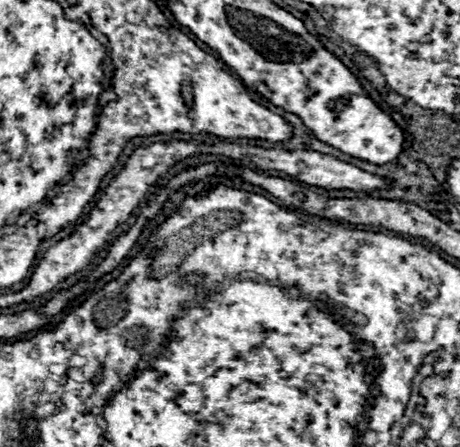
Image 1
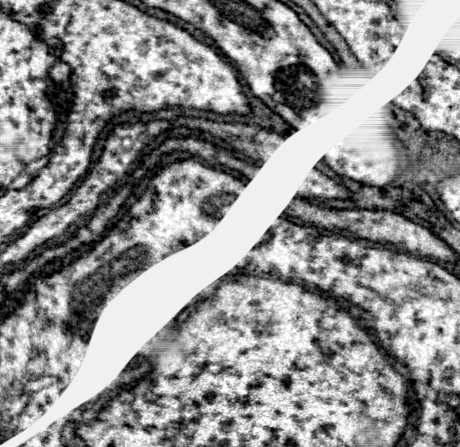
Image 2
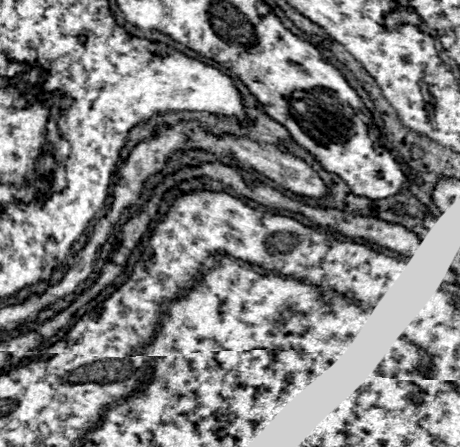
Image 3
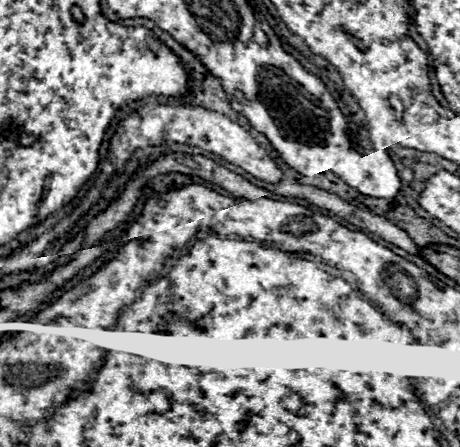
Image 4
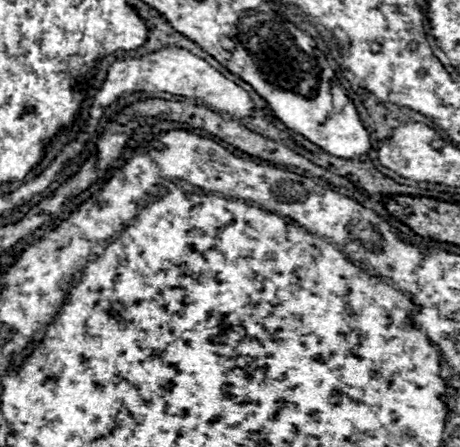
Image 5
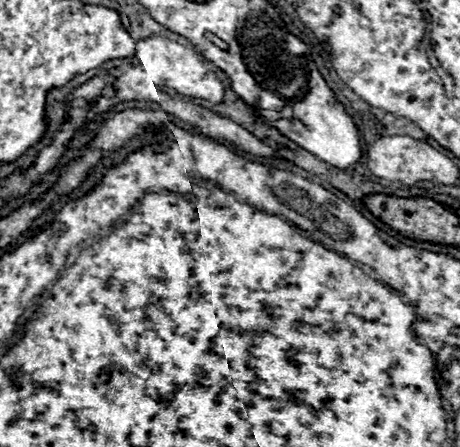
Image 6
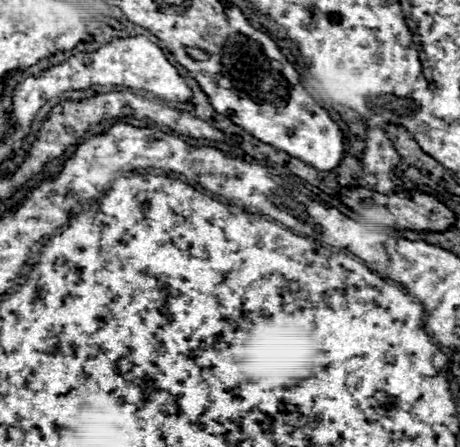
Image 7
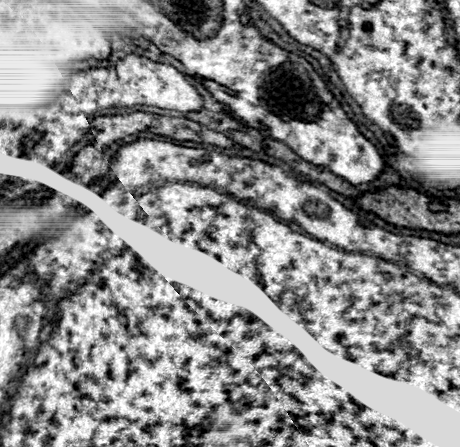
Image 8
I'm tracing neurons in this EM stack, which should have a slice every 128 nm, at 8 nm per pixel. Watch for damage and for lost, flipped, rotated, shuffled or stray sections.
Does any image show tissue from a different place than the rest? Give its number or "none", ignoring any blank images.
none

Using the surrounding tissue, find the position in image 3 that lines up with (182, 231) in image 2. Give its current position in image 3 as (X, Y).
(218, 267)

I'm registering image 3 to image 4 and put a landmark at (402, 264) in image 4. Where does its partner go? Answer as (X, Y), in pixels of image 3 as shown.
(398, 264)

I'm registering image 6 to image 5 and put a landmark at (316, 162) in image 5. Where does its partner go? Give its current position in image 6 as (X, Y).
(312, 167)

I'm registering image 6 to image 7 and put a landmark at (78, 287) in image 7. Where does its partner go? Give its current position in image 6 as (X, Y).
(89, 293)

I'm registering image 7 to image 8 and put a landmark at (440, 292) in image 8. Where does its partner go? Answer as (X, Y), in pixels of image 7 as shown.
(391, 280)

